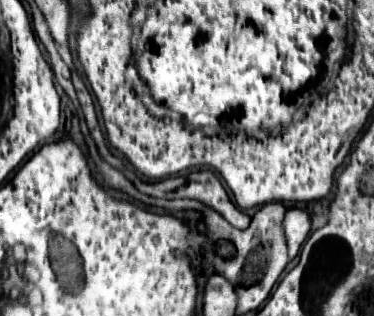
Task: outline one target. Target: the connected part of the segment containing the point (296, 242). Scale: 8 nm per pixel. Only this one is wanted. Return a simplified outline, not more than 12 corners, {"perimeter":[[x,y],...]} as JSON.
{"perimeter":[[288,210],[284,234],[292,260],[310,232],[310,216]]}

